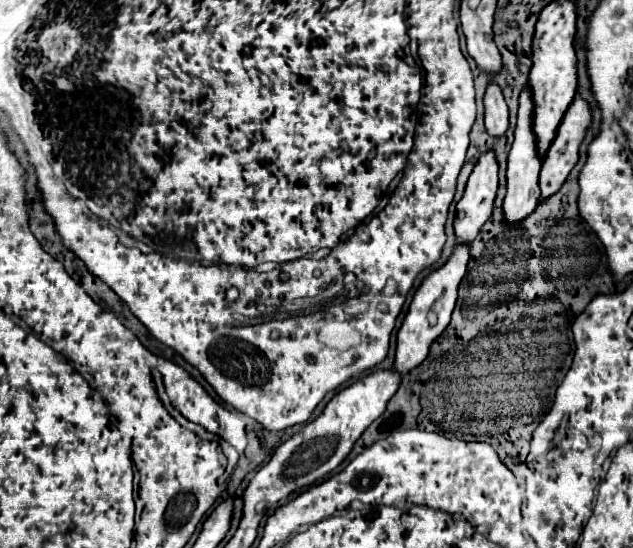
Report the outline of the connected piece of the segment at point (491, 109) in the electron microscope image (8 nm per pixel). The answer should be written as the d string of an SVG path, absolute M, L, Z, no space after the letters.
M490 83L484 95L484 109L486 109L486 131L490 137L498 139L508 131L508 107L502 97L498 85Z

